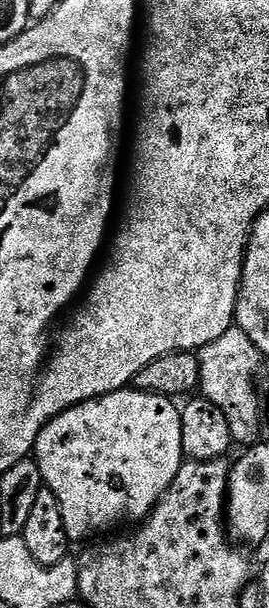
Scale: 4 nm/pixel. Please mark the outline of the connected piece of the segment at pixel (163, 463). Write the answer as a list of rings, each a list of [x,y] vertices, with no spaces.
[[[134,388],[118,390],[112,394],[83,402],[79,406],[70,406],[68,410],[61,412],[53,420],[49,420],[37,436],[33,457],[41,468],[44,487],[51,490],[53,496],[57,496],[57,504],[61,504],[61,516],[65,516],[65,532],[68,539],[72,543],[83,542],[86,538],[93,537],[98,530],[107,530],[110,526],[121,525],[122,522],[139,524],[151,517],[151,512],[155,509],[159,498],[169,488],[169,484],[173,484],[177,472],[183,467],[185,461],[183,445],[181,444],[181,410],[172,399],[160,394],[146,394]]]

